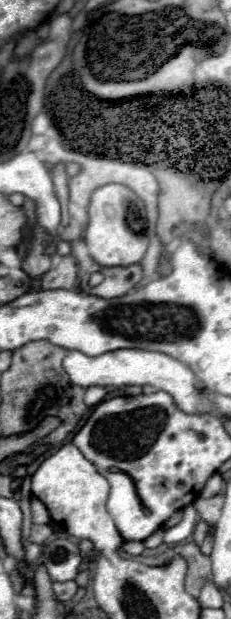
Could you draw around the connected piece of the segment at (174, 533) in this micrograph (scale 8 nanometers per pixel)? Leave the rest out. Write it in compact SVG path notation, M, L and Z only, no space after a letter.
M186 506L186 508L184 508L184 518L182 518L182 522L176 524L174 528L168 528L168 530L164 532L164 542L169 546L184 542L188 539L188 536L192 536L192 532L194 532L197 524L196 522L198 522L198 514L196 514L194 506Z

